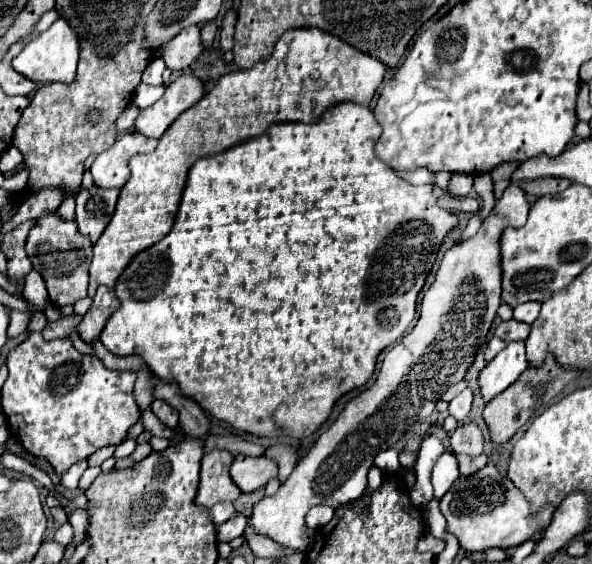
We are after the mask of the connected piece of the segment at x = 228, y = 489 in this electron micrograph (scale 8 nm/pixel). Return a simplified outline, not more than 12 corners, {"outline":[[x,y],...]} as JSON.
{"outline":[[229,451],[203,455],[195,505],[235,501]]}

